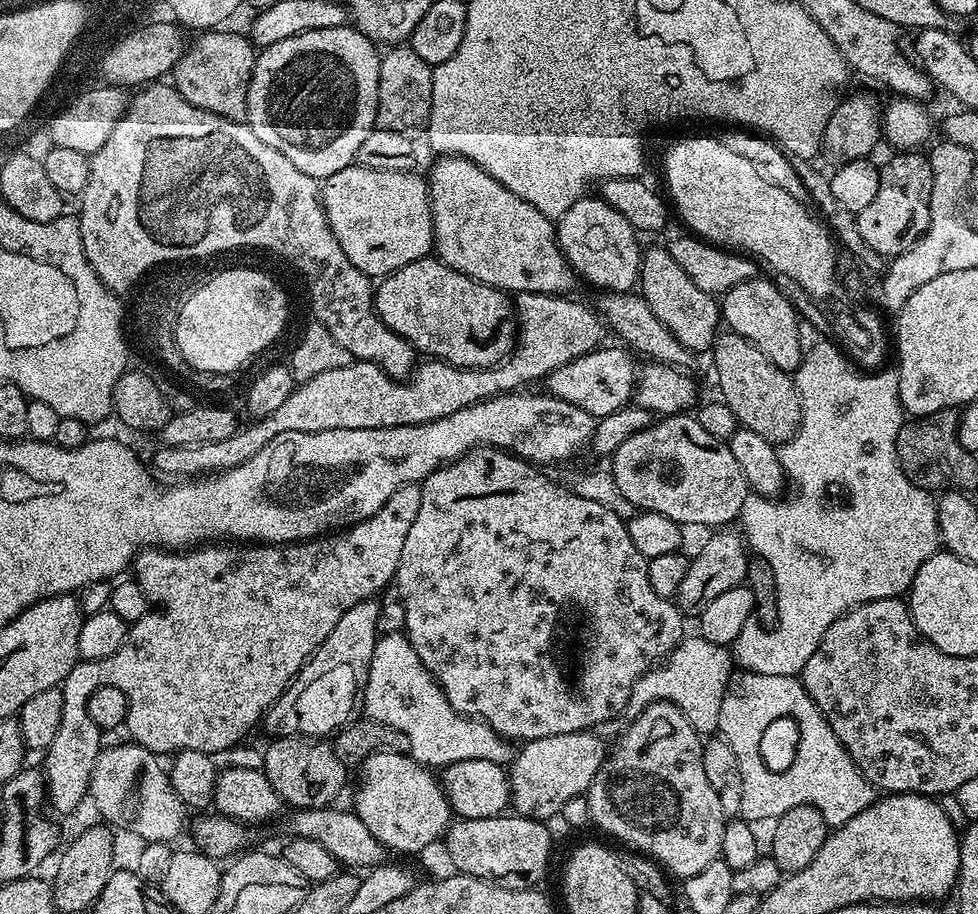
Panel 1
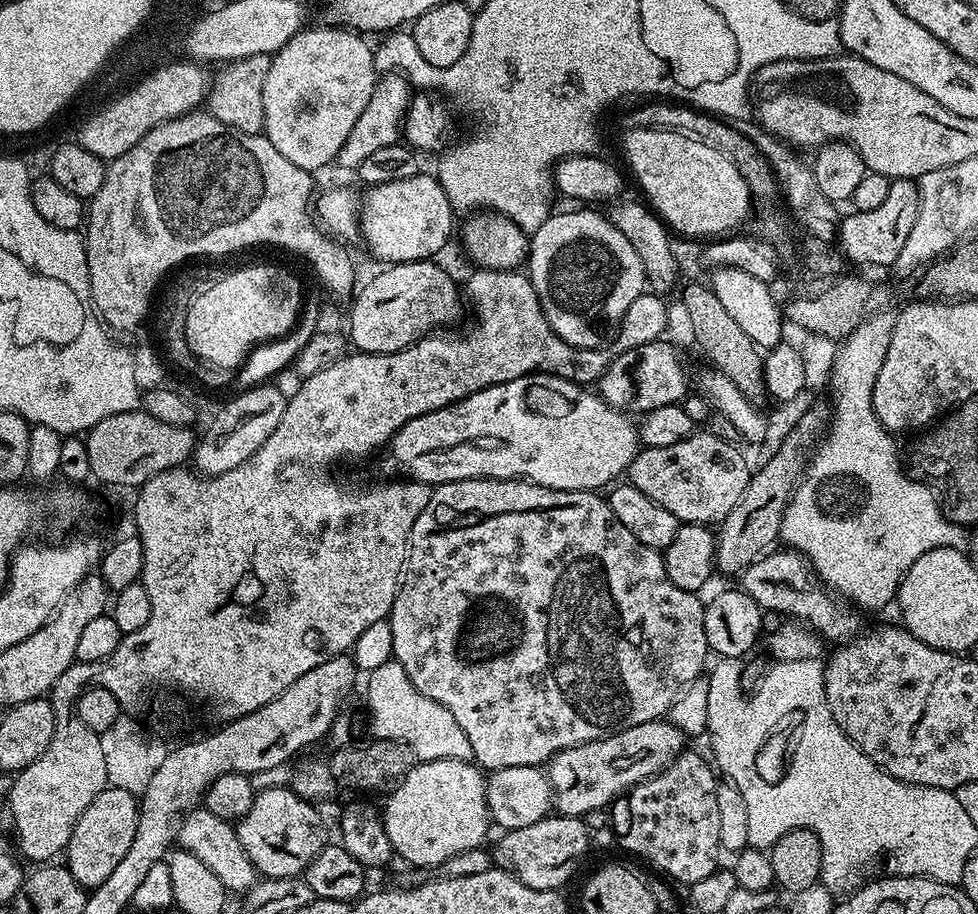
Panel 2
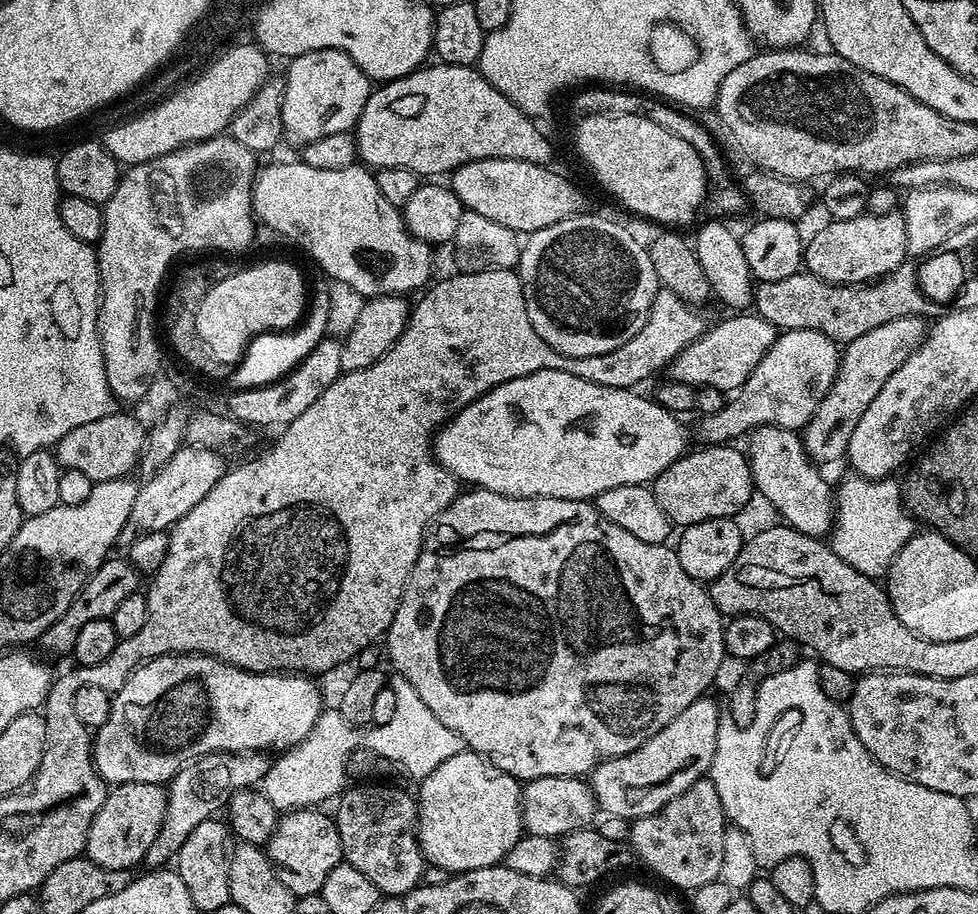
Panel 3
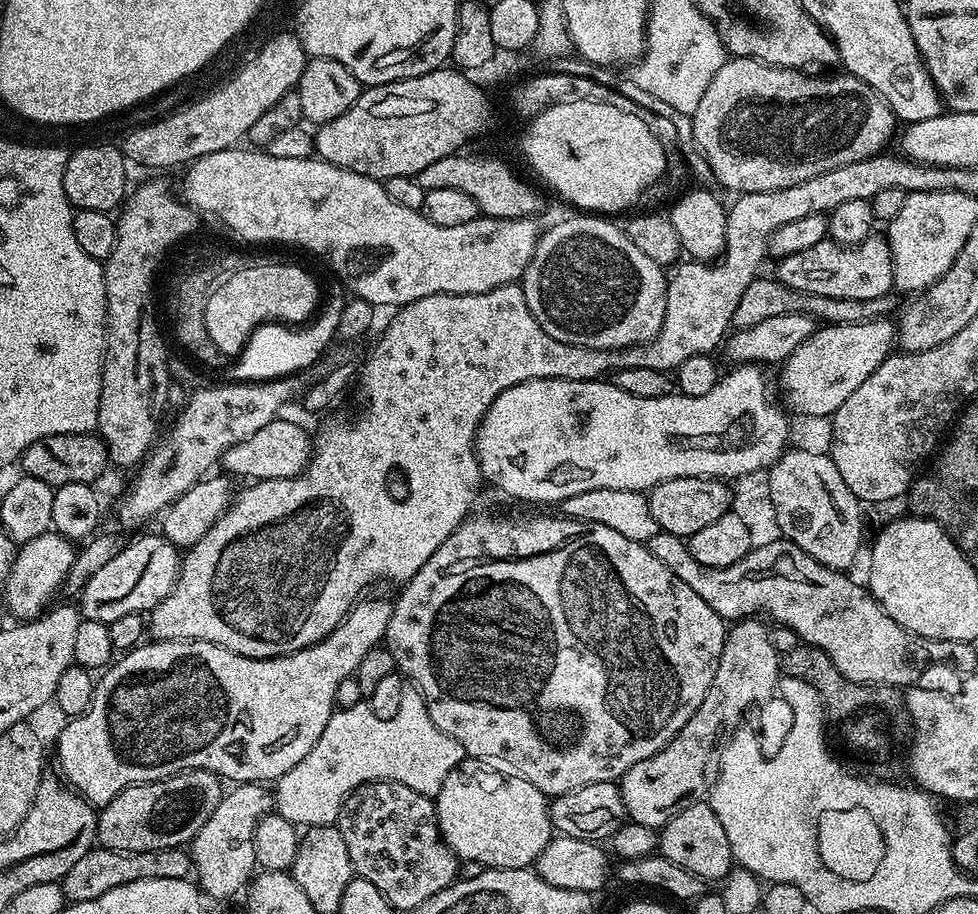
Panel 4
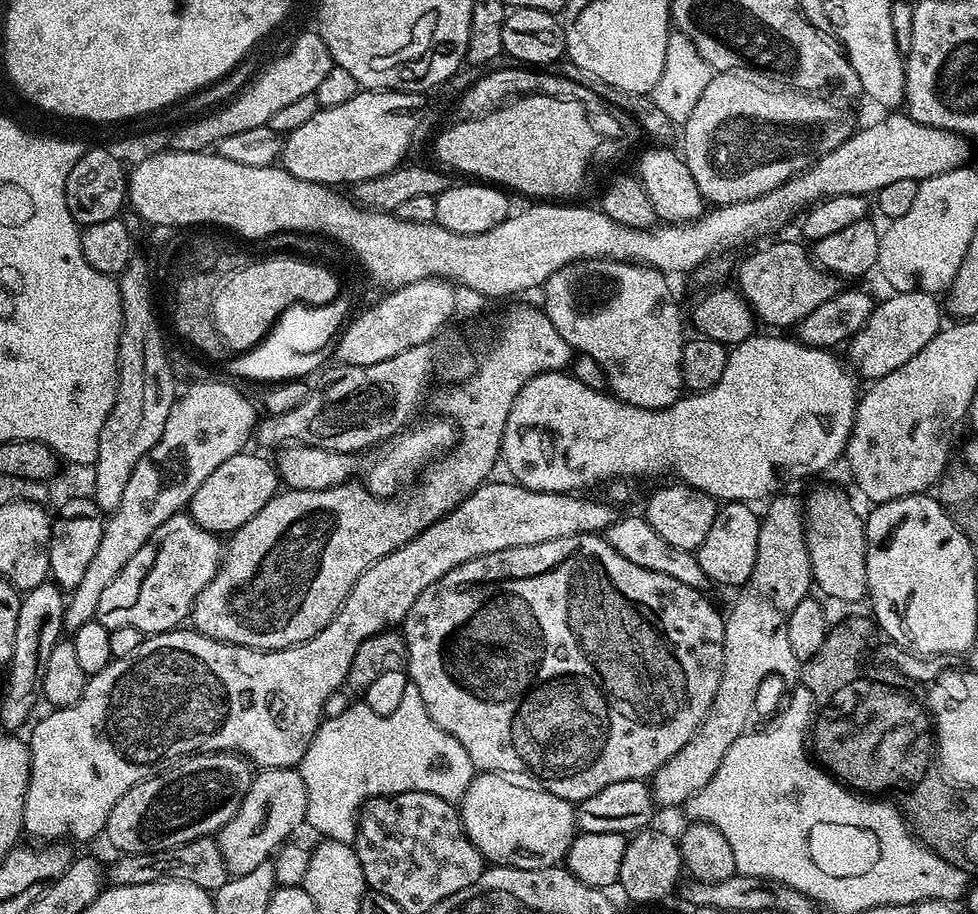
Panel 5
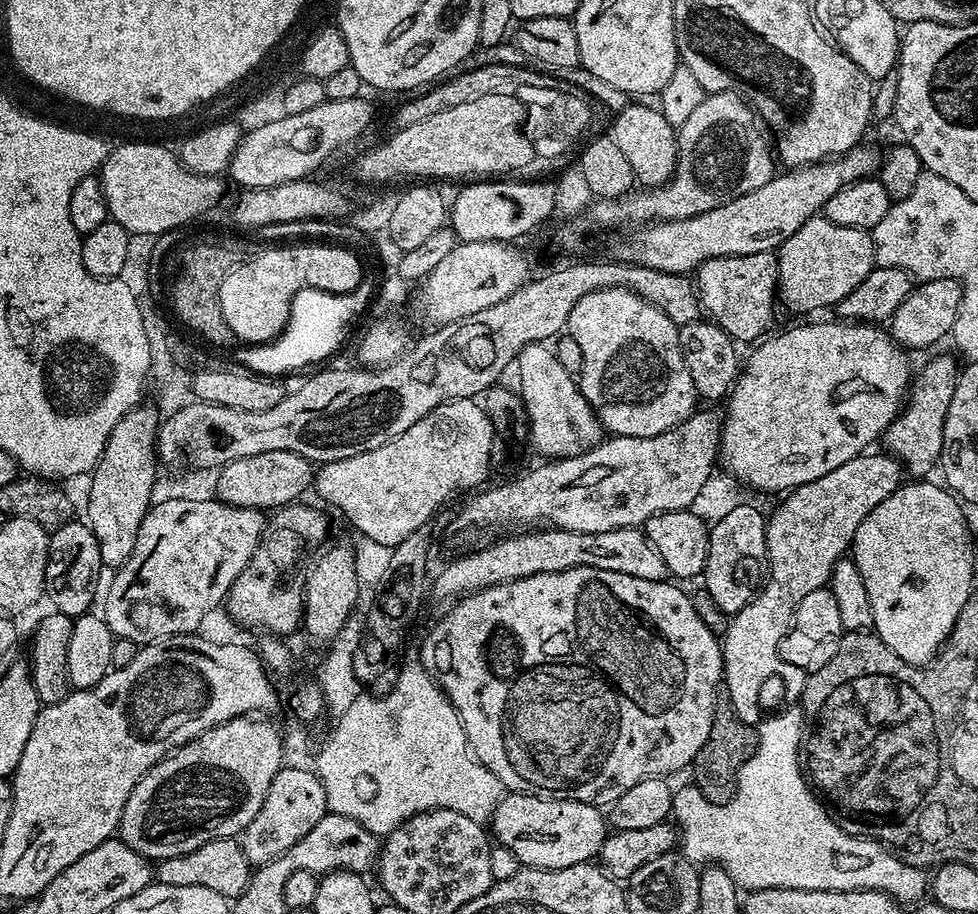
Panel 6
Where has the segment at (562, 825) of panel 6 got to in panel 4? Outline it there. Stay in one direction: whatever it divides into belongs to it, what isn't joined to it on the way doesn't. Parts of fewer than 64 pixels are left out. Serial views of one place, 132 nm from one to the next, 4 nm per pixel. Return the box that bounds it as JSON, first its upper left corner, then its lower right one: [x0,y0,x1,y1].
[434,760,554,868]

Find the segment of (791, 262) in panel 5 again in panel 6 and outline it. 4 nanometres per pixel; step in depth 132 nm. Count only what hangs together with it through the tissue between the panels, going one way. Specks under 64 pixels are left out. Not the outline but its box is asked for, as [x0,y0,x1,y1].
[694,252,777,345]

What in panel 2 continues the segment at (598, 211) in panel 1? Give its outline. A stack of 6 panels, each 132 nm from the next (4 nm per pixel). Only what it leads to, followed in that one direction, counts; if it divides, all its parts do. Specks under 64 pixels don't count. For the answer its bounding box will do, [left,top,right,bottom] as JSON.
[526,210,646,348]

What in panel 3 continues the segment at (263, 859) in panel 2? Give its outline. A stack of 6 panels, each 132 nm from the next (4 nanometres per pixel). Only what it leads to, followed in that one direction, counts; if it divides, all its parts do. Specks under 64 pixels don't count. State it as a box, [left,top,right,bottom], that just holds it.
[266,808,342,897]

